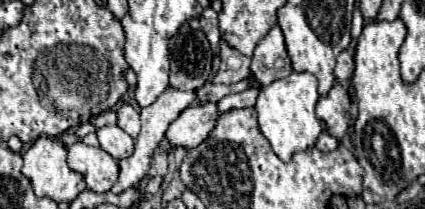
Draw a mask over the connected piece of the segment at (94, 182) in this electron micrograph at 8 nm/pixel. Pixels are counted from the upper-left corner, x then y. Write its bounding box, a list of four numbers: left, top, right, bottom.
[67,141,119,193]

